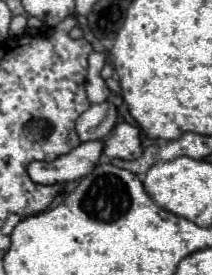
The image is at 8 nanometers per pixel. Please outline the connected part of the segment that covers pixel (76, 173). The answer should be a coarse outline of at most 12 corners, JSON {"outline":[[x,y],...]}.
{"outline":[[102,140],[84,142],[52,162],[30,162],[42,186],[80,180],[100,162]]}

